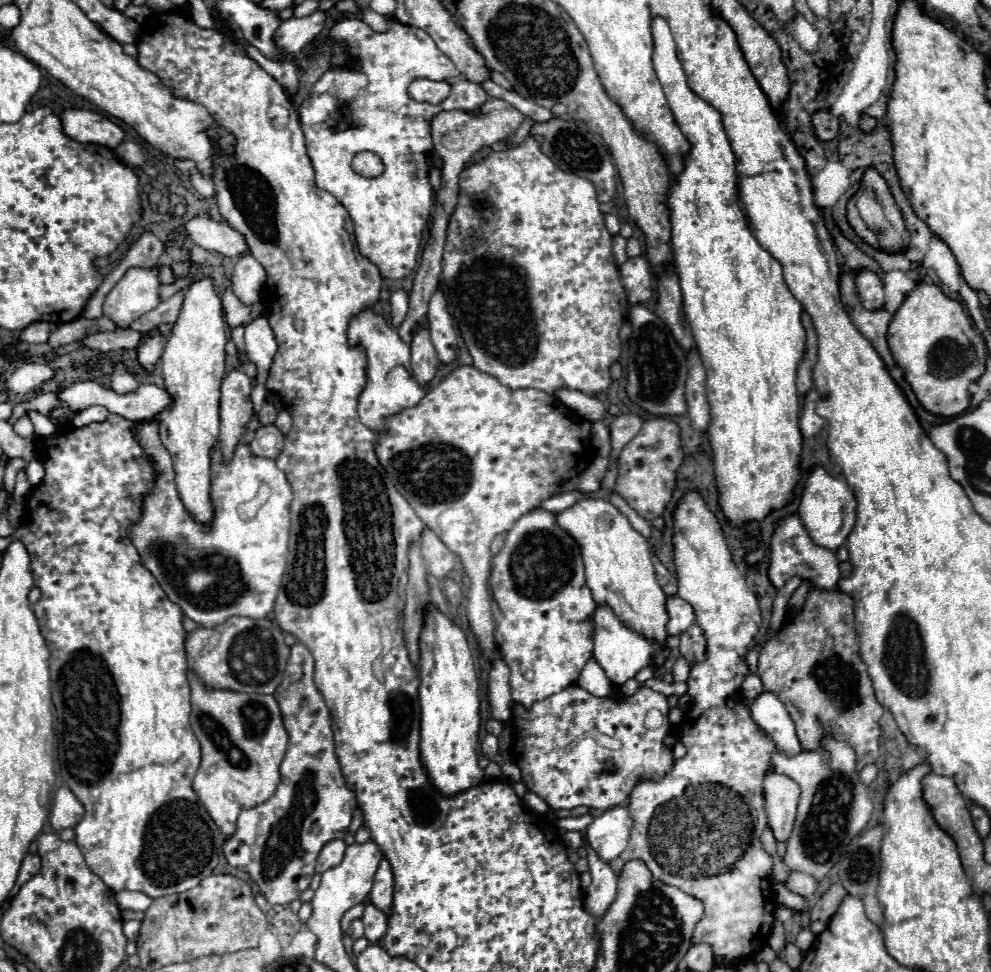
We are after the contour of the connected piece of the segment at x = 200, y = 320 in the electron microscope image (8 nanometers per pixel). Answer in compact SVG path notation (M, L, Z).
M211 278L195 280L185 296L181 314L171 338L165 342L159 362L165 390L173 396L173 404L153 420L157 420L161 442L171 454L181 502L193 520L197 520L197 524L205 524L205 528L209 528L209 520L213 520L213 504L209 504L211 454L219 436L219 396L225 374L225 344L223 310L215 286Z

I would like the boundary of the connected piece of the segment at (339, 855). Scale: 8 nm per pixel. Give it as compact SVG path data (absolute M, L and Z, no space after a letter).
M331 840L329 844L325 844L325 848L321 850L319 858L317 858L317 866L315 866L315 872L317 874L323 874L325 870L341 864L343 856L345 856L345 842L343 840Z

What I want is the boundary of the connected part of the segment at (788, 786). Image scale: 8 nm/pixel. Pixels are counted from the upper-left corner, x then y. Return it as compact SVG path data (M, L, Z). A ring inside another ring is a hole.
M771 766L763 780L763 792L769 828L773 830L775 840L787 840L795 824L801 790L789 776L775 772L775 768Z

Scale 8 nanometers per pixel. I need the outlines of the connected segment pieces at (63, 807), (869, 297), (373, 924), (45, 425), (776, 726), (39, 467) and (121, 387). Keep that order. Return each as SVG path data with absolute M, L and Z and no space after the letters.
M61 786L53 798L49 822L55 828L55 832L61 832L65 828L73 828L81 820L83 812L83 804L73 796L73 792L67 786Z
M859 270L855 276L857 292L867 310L877 310L883 306L883 282L871 270Z
M367 904L361 920L365 924L365 938L371 944L379 942L387 930L387 916L381 910L377 910L373 904Z
M29 410L29 418L31 418L31 422L33 422L33 426L35 426L35 434L37 436L49 436L49 434L53 434L55 432L55 424L45 416L45 414L39 414L37 410Z
M763 692L753 702L751 716L763 730L767 730L781 754L797 756L797 752L801 752L801 744L795 734L795 724L783 702L775 694Z
M31 460L25 468L25 476L27 476L29 484L37 486L43 480L43 462L41 460Z
M119 362L113 366L113 374L111 374L111 388L117 392L117 394L129 394L129 392L135 392L139 386L139 382L127 372L127 368Z

